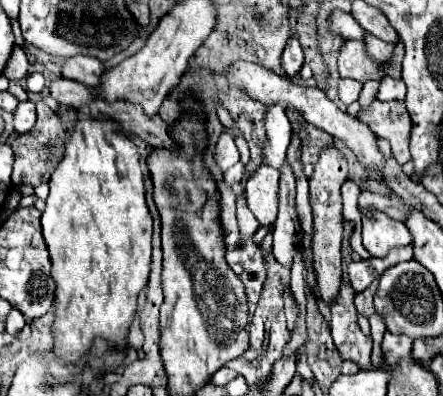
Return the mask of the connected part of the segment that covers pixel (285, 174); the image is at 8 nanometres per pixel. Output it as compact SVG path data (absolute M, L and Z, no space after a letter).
M285 163L281 169L279 187L279 215L273 223L273 255L279 265L293 265L293 239L295 239L297 211L295 211L295 177L291 167Z

